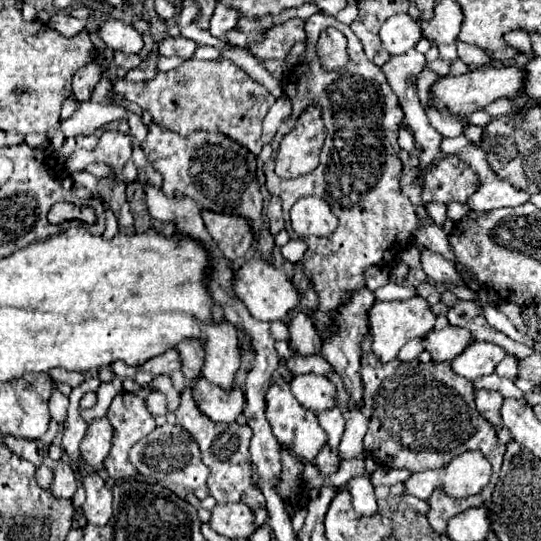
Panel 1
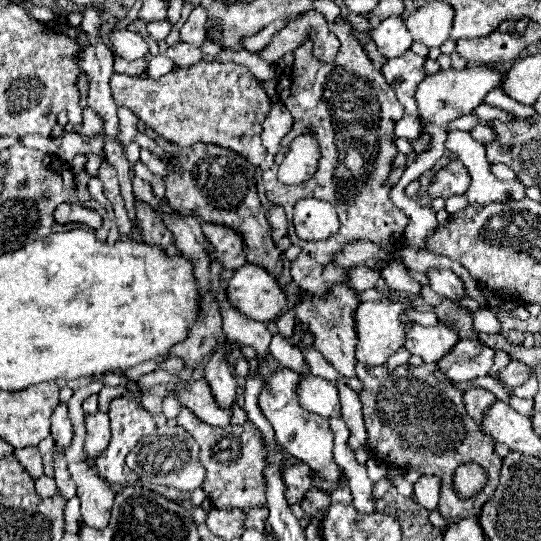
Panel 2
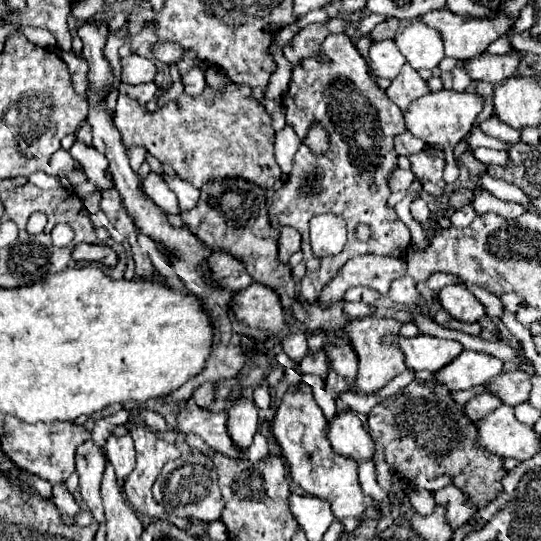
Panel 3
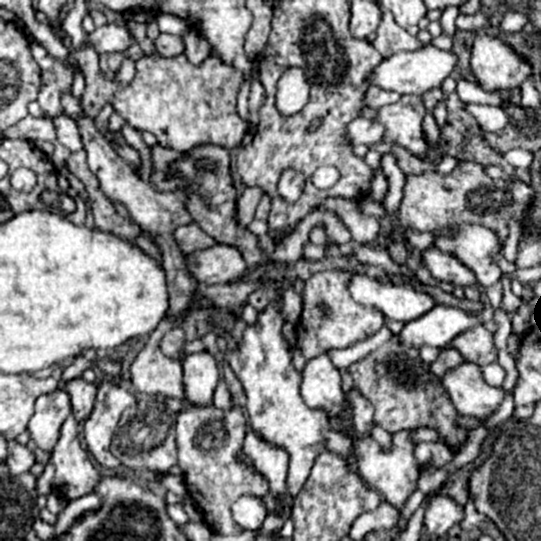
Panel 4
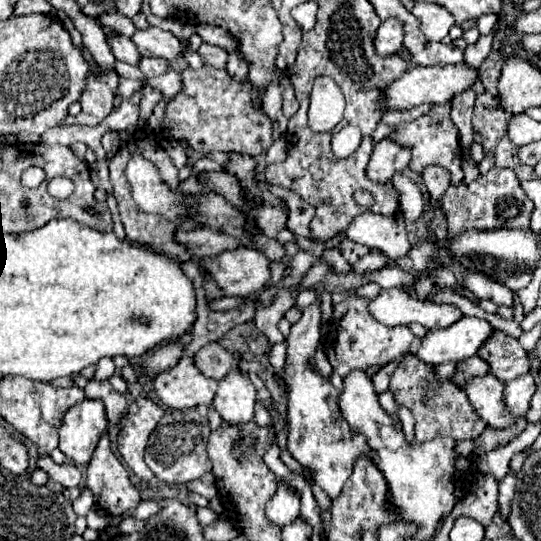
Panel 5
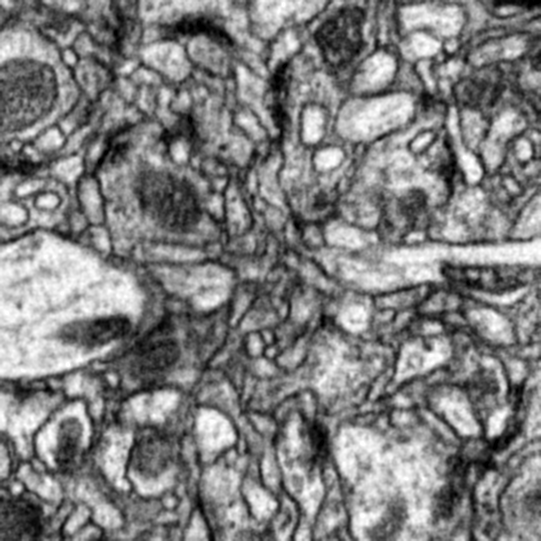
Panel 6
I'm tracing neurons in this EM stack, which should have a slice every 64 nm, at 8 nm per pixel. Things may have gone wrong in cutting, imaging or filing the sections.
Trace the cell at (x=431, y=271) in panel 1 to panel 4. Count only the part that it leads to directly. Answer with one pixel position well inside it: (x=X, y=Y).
(x=444, y=267)

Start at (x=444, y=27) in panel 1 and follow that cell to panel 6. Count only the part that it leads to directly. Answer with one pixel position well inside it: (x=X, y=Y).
(x=419, y=44)

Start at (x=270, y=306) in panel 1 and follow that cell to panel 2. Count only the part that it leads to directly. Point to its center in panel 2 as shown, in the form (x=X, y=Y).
(x=253, y=290)

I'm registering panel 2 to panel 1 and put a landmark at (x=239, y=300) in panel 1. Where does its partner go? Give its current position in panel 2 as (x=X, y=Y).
(x=237, y=304)

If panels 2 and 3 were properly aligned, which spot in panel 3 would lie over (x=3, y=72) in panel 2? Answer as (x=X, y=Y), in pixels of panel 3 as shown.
(x=6, y=97)

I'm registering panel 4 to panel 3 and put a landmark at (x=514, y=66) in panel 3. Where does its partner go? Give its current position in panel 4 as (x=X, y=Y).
(x=494, y=17)

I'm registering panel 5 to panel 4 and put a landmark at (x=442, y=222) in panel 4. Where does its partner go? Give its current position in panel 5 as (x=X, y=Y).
(x=473, y=235)

